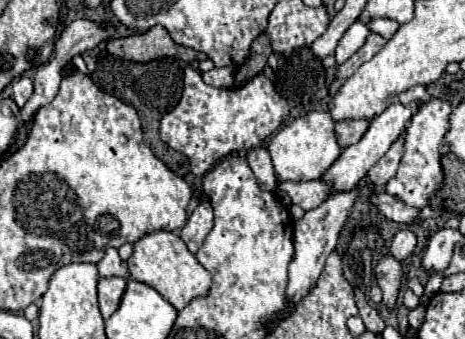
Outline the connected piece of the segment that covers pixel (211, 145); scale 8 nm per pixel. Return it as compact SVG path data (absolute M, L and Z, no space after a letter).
M184 68L184 92L180 102L160 120L160 138L189 159L192 174L201 177L214 164L240 150L258 148L290 114L288 102L276 94L264 74L256 74L242 86L216 88L204 84L200 70Z

